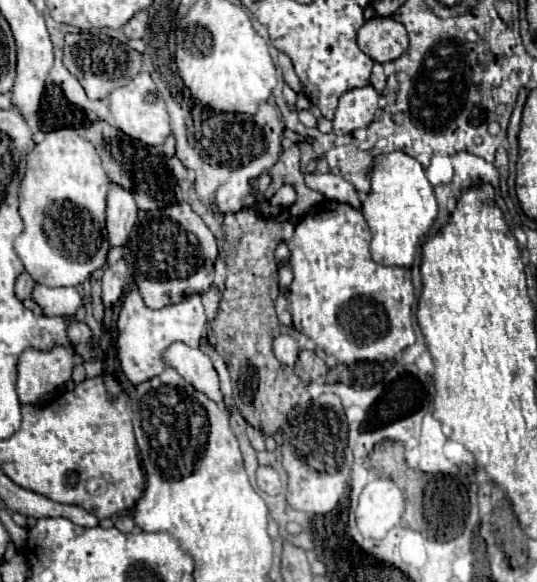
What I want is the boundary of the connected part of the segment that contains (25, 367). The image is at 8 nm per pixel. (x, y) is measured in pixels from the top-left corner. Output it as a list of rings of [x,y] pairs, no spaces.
[[[55,345],[49,351],[27,349],[17,365],[17,395],[21,403],[35,403],[71,381],[75,355],[71,347]]]

